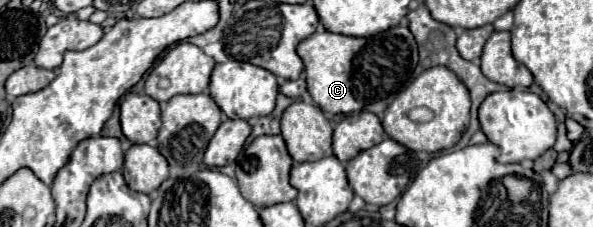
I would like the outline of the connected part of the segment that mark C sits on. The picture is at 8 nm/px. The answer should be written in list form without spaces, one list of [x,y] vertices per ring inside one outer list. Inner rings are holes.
[[[391,27],[389,33],[373,37],[347,37],[331,31],[313,33],[297,47],[305,63],[305,79],[313,101],[327,113],[347,115],[363,111],[369,103],[397,95],[409,85],[417,65],[417,43],[409,27]]]

